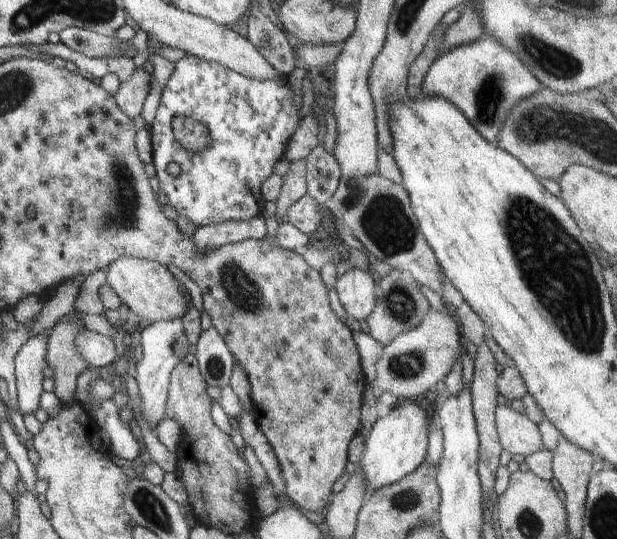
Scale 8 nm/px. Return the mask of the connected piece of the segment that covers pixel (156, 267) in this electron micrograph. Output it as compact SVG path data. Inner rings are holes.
M121 256L106 267L106 283L120 297L122 303L148 323L181 318L188 306L188 301L179 290L173 274L166 266L156 261Z

